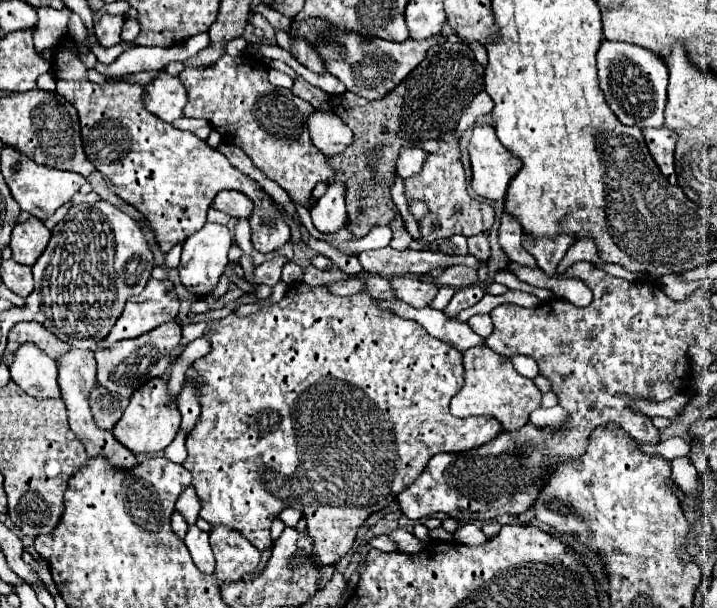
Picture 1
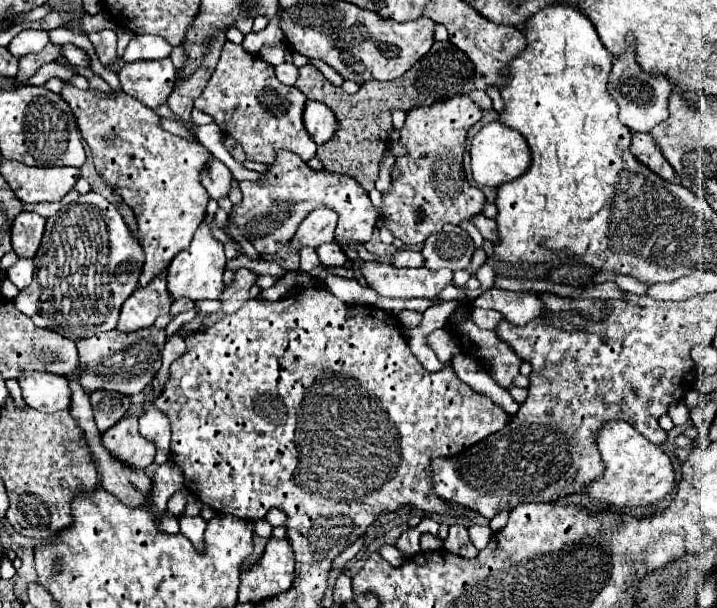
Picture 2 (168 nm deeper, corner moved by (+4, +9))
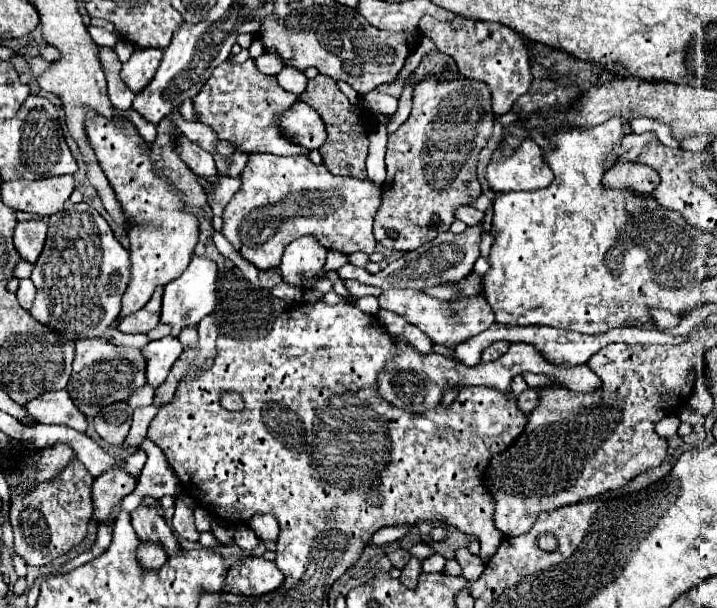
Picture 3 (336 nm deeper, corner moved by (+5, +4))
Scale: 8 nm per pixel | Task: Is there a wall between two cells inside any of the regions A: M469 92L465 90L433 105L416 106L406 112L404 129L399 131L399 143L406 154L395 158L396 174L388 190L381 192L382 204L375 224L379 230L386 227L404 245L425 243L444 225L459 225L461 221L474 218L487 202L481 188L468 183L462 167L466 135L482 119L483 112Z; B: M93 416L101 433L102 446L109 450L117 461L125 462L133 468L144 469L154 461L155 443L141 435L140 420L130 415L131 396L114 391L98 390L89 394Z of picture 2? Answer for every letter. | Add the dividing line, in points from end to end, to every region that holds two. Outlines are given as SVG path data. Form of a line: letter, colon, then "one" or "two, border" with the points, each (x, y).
A: one
B: two, border (129, 415), (125, 415), (101, 434)

